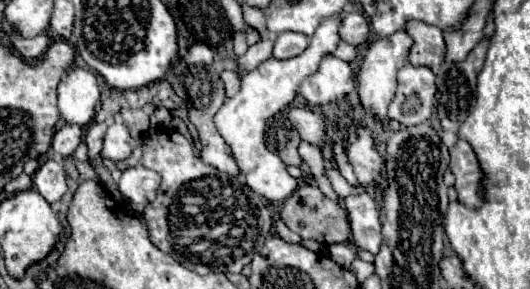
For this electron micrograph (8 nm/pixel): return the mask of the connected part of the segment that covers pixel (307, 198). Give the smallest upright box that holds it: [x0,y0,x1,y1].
[280,184,352,244]

